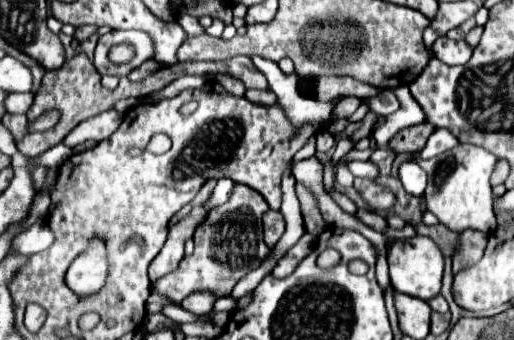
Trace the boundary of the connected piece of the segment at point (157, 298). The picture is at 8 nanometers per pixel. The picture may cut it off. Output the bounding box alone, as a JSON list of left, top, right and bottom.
[146,292,172,314]

